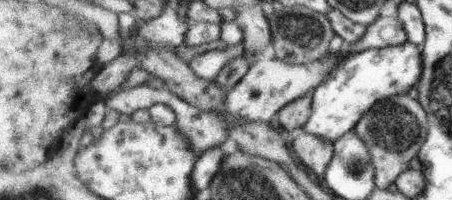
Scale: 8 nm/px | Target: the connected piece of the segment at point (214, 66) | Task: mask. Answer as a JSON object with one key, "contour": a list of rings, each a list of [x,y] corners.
{"contour":[[[225,45],[220,49],[212,49],[193,57],[188,63],[198,77],[215,81],[218,72],[232,59],[244,53],[244,45]]]}

